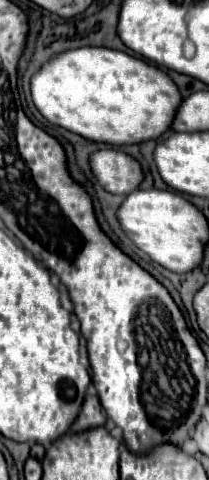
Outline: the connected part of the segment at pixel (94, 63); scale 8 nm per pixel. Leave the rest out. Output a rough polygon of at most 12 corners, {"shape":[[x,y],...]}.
{"shape":[[106,47],[52,55],[36,109],[90,141],[170,129],[182,101],[154,65]]}

